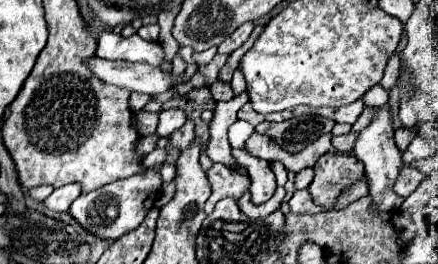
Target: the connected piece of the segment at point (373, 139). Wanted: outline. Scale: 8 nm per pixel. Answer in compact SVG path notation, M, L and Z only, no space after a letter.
M388 103L382 105L382 107L376 107L370 125L358 133L358 139L354 143L352 153L364 163L366 177L368 177L368 183L370 183L370 197L374 201L374 207L378 211L394 211L394 209L400 209L400 205L402 205L402 201L405 198L398 197L392 191L392 185L394 185L394 181L398 177L398 171L402 167L402 153L398 151L398 147L394 143L394 125L392 125L390 105Z

